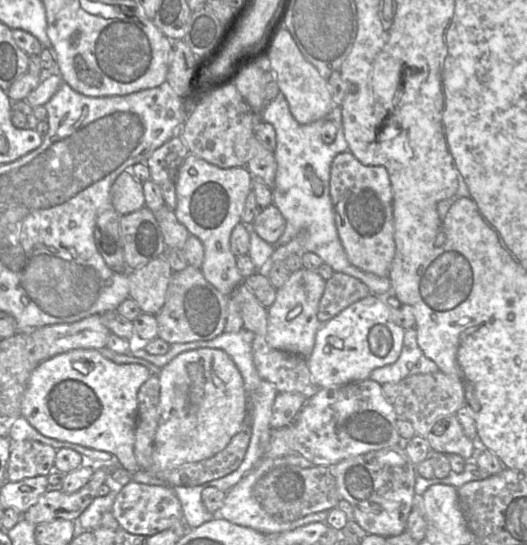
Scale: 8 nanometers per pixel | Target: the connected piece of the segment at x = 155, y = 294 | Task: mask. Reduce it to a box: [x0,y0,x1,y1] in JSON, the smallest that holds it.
[129,256,173,315]

